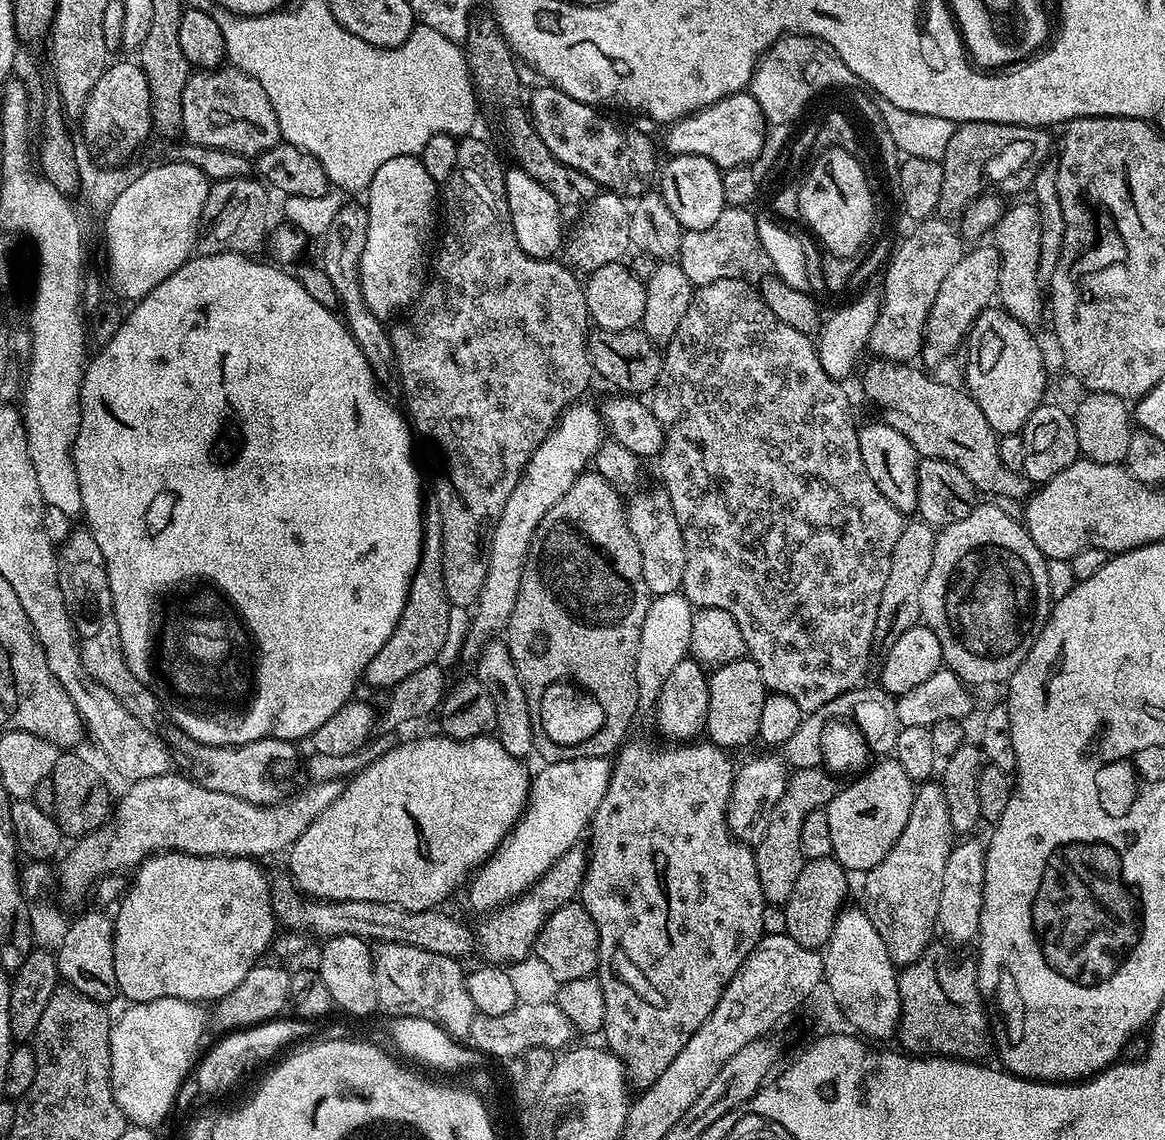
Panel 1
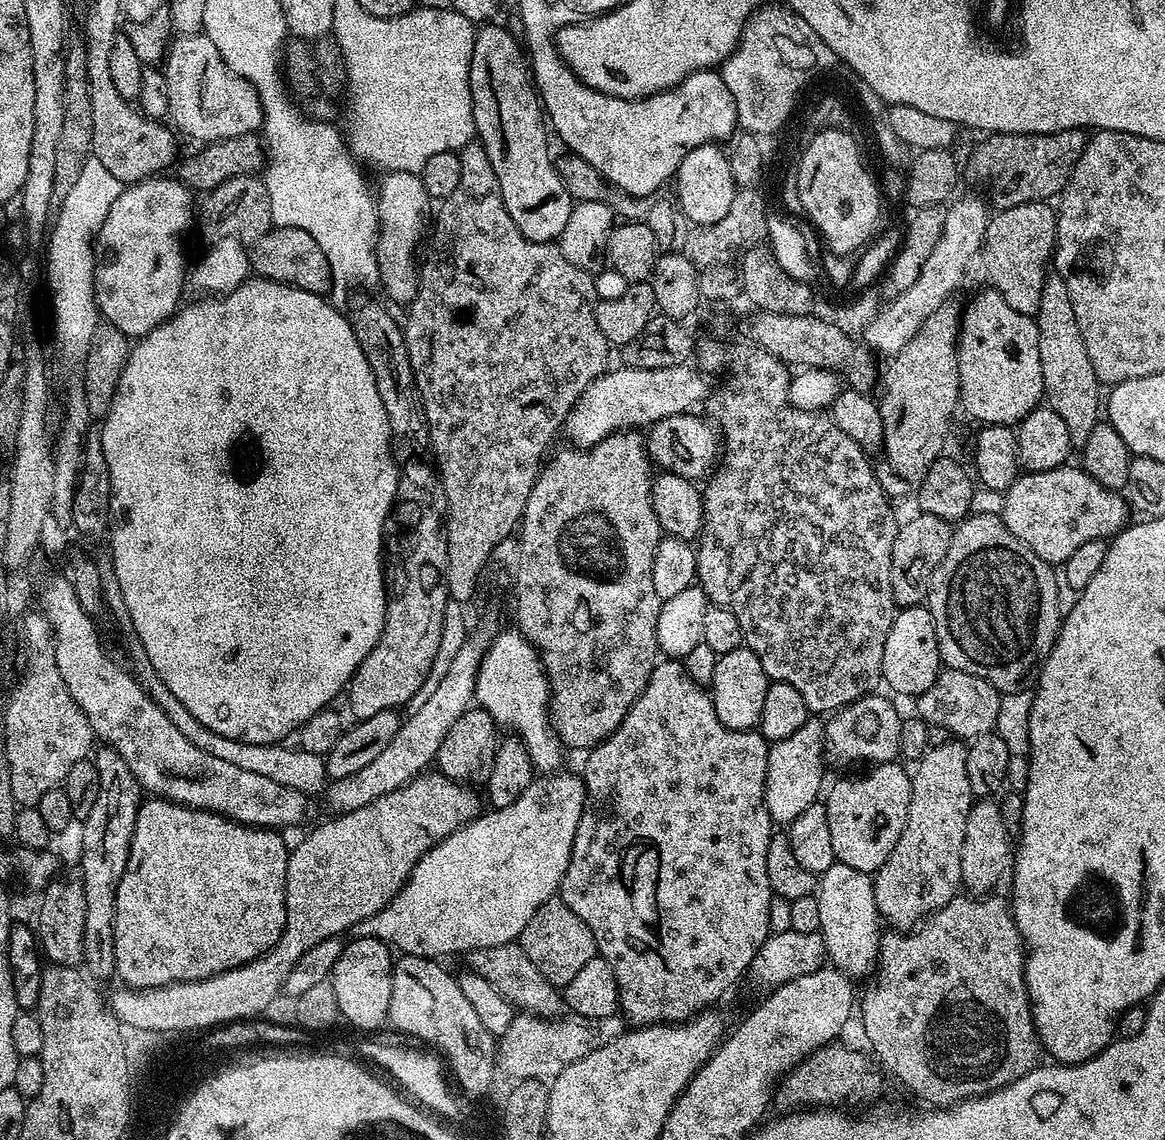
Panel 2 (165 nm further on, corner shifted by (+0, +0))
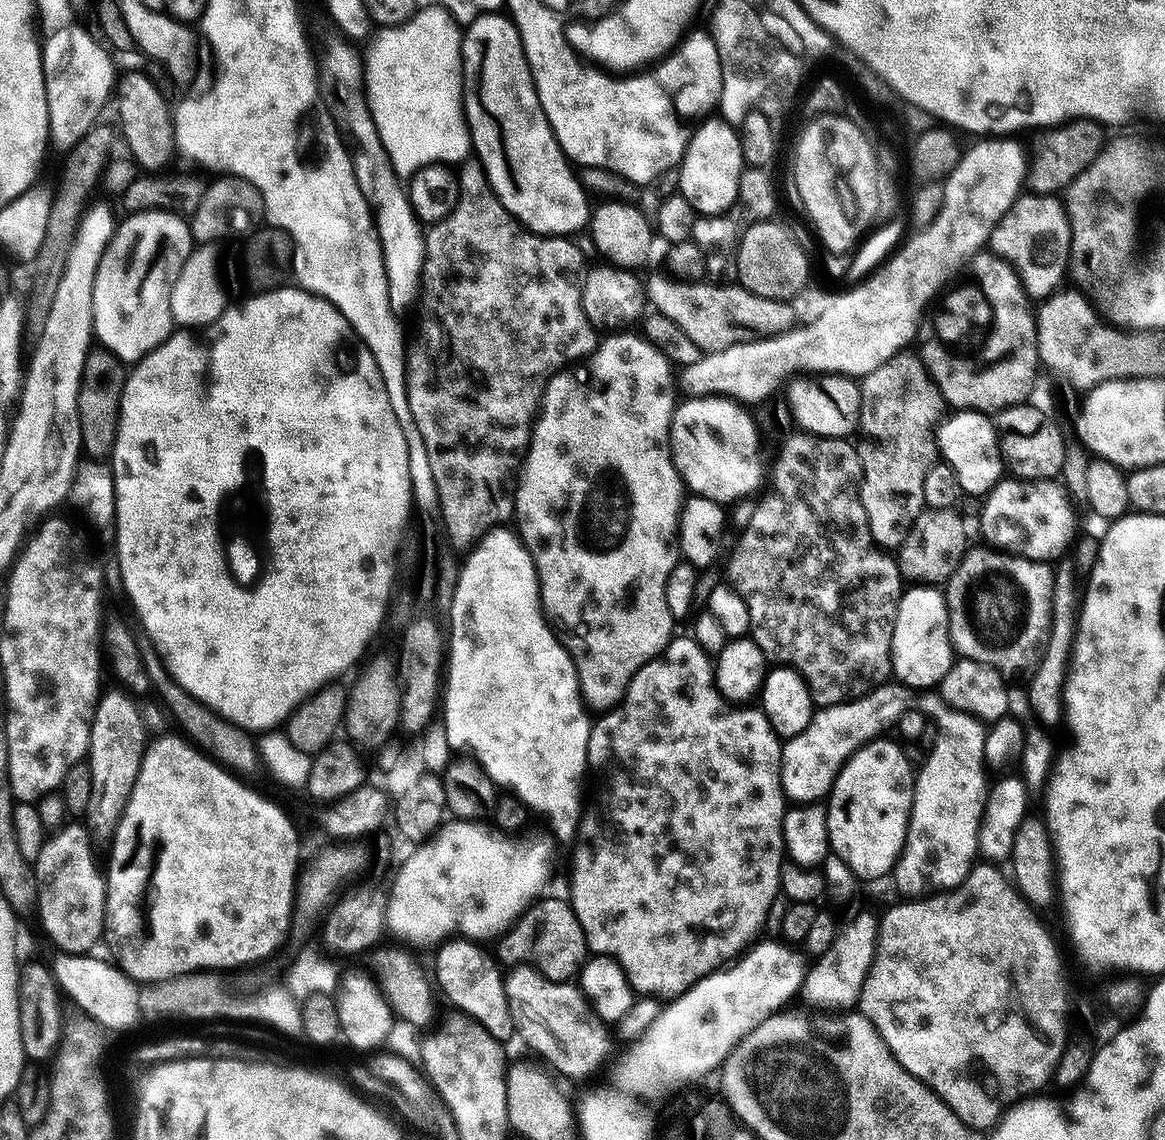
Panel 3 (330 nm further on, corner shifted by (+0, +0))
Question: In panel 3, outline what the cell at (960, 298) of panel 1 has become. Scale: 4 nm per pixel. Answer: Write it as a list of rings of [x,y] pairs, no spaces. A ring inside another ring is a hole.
[[[905,350],[898,353],[894,358],[890,358],[886,362],[882,362],[882,366],[878,366],[878,370],[870,370],[870,374],[866,374],[860,381],[860,422],[858,425],[859,435],[864,435],[865,440],[856,444],[856,452],[860,456],[860,465],[862,466],[862,475],[860,475],[860,501],[862,502],[862,510],[866,512],[868,519],[868,530],[872,535],[872,541],[876,547],[881,550],[899,549],[900,543],[908,537],[908,532],[912,528],[912,523],[918,518],[918,514],[923,512],[924,499],[922,498],[922,481],[926,478],[926,470],[930,470],[930,466],[937,463],[938,453],[936,450],[936,427],[940,425],[940,421],[946,415],[946,405],[944,395],[938,390],[938,386],[933,382],[932,377],[928,374],[928,367],[924,365],[924,361],[920,359],[915,351]]]

